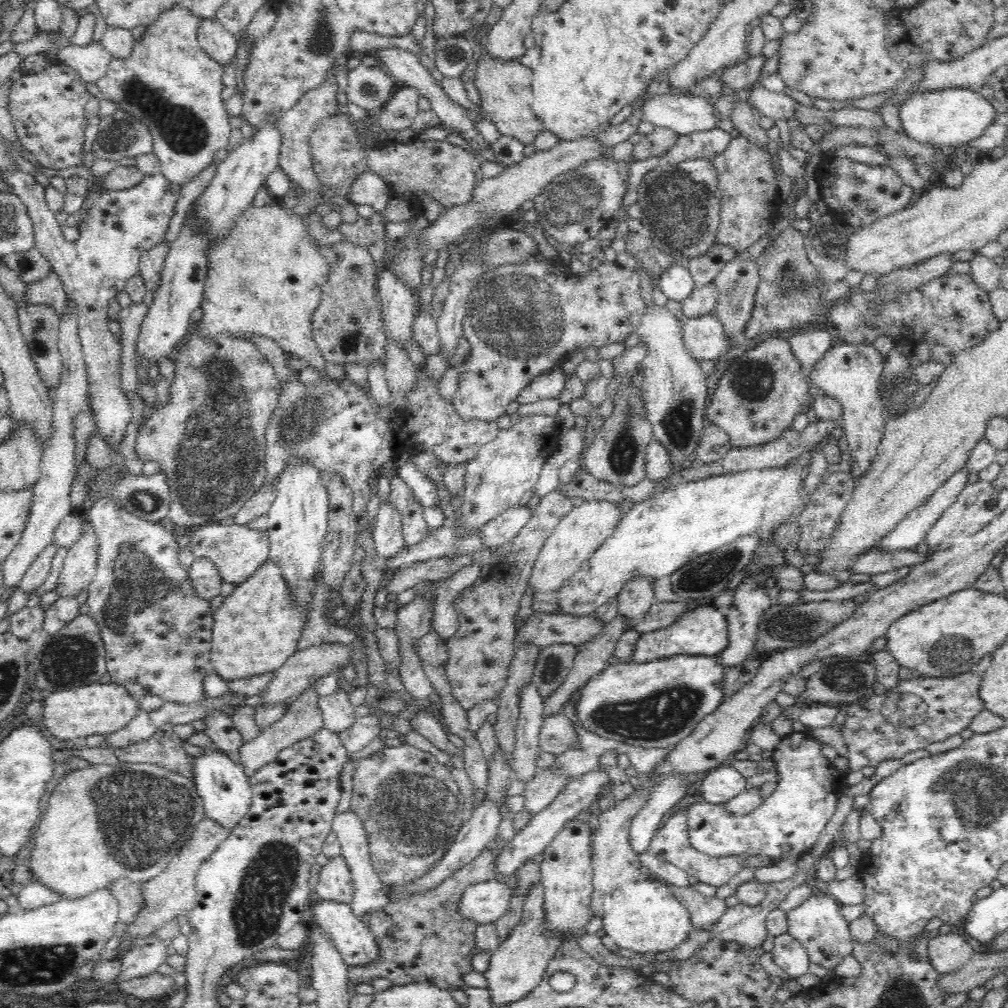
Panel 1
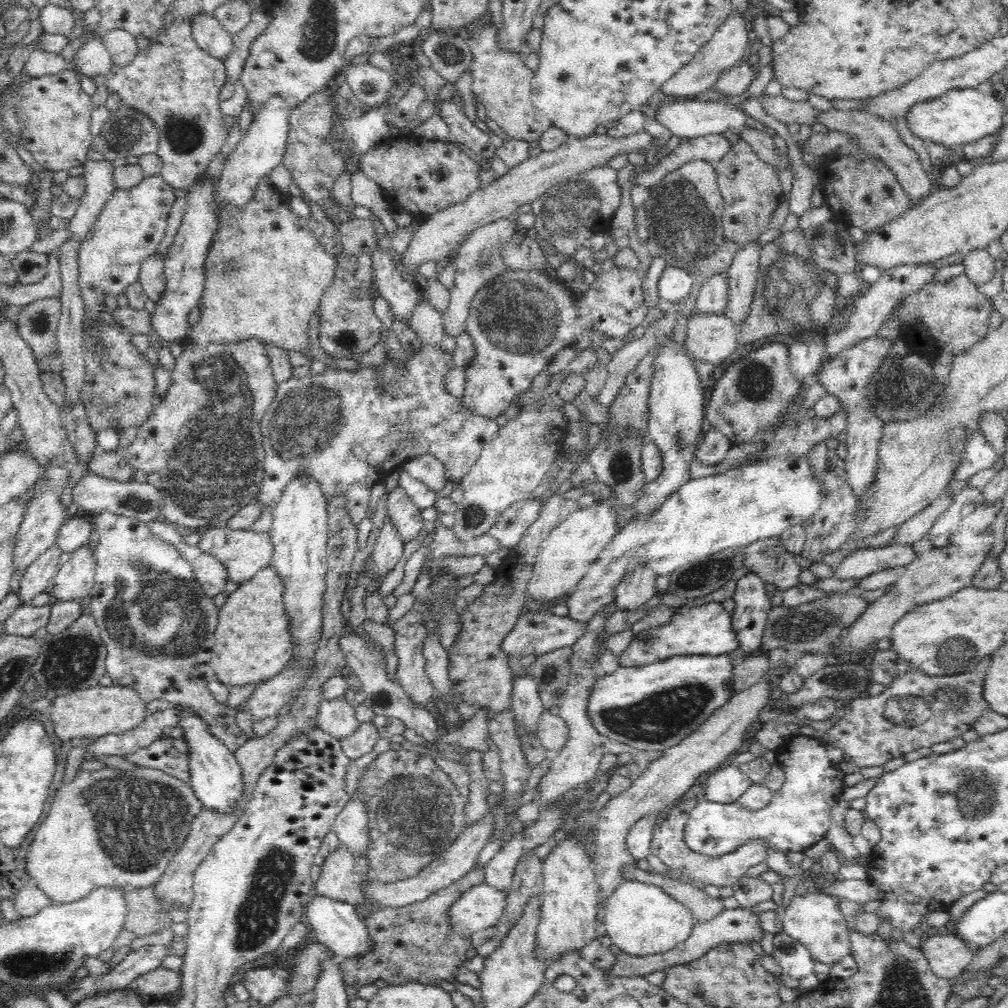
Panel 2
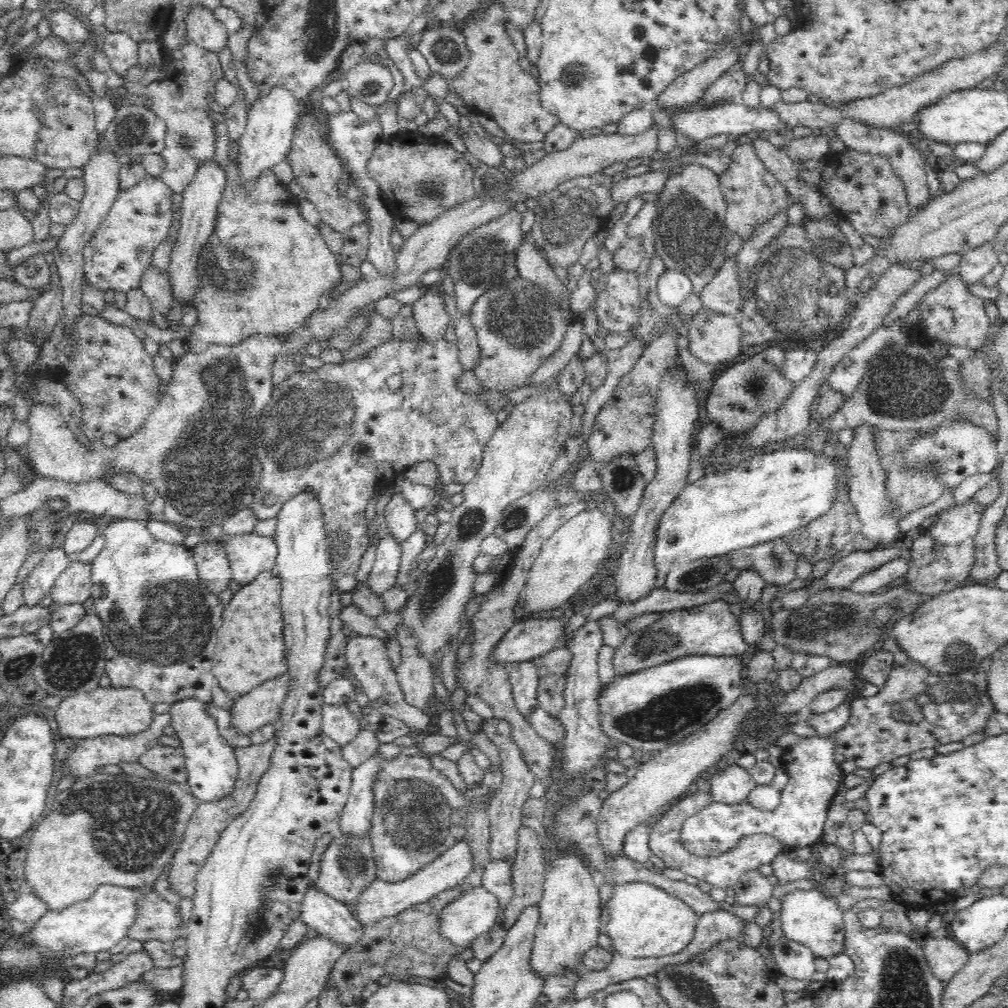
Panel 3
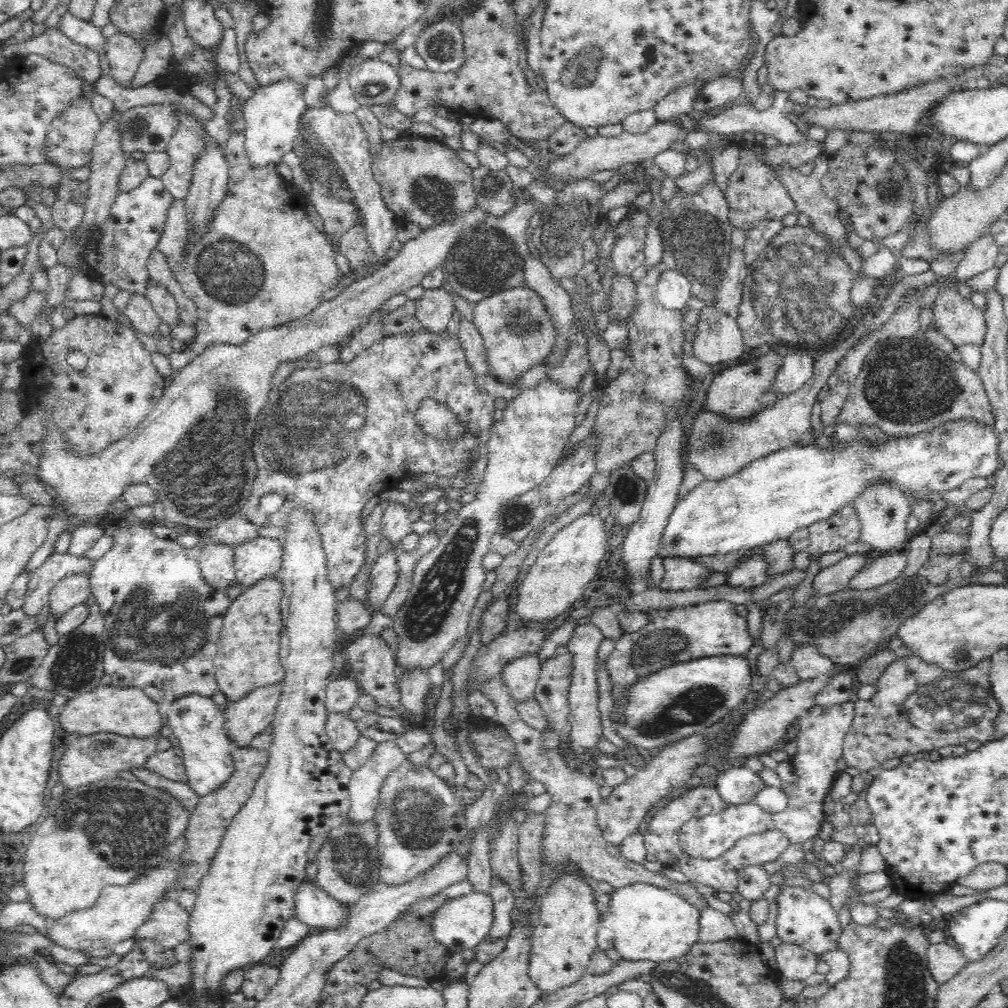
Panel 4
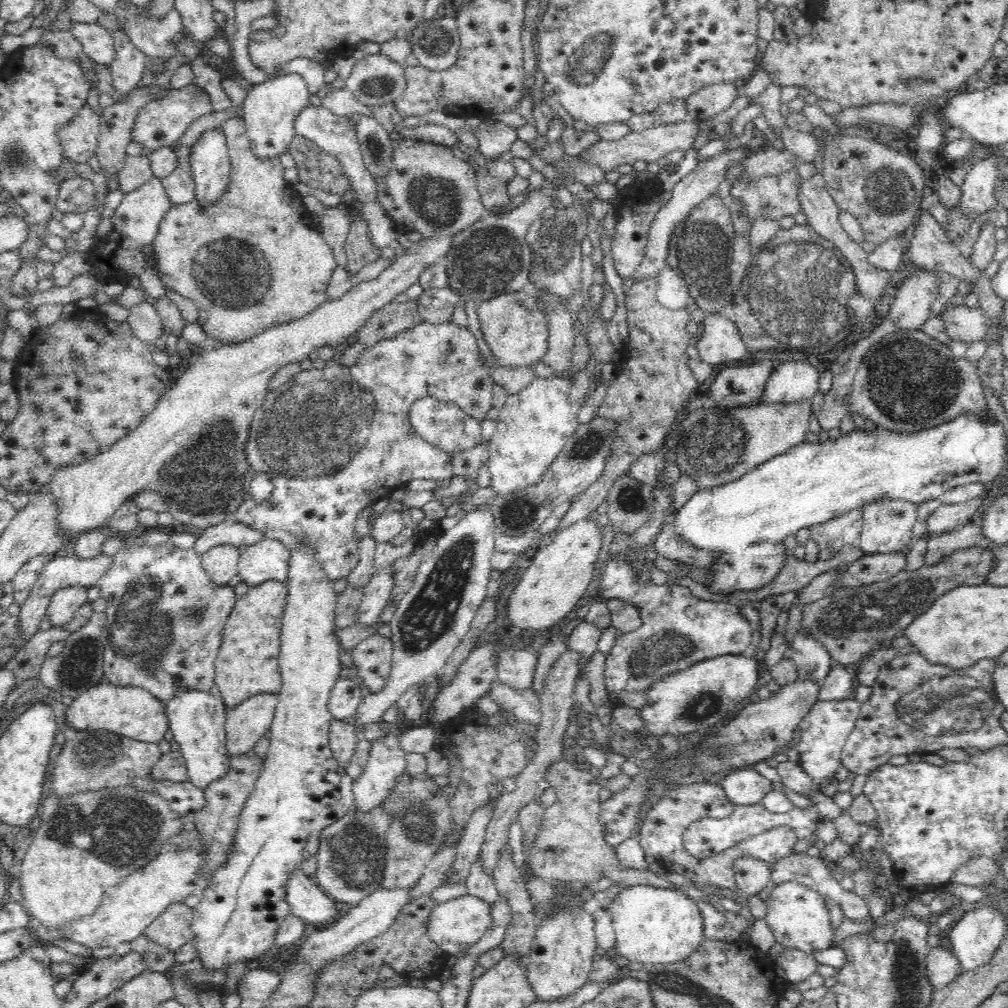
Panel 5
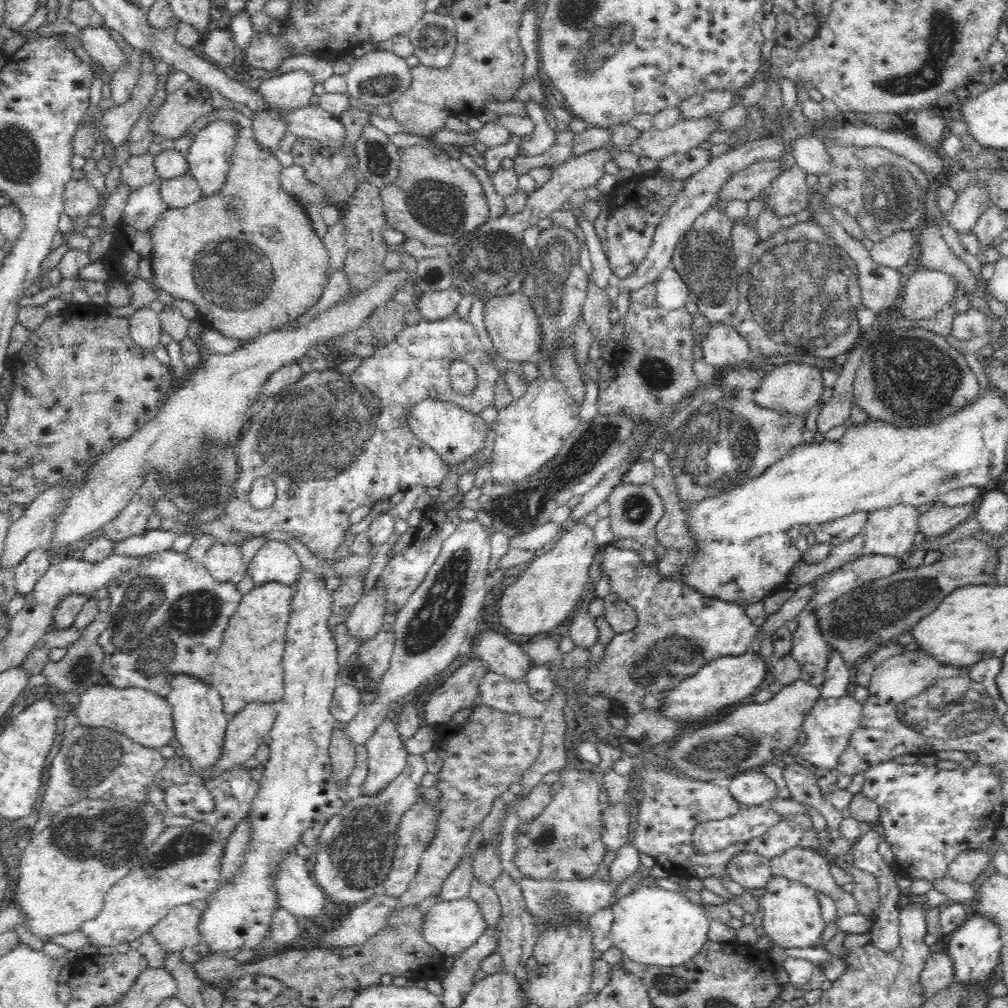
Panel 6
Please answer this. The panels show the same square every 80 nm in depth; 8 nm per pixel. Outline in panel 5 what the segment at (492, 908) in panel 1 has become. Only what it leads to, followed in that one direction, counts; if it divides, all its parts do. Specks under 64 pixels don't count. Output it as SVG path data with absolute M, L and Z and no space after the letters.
M464 895L434 905L427 924L427 935L444 952L456 955L480 940L492 921L491 908L486 900L478 896Z

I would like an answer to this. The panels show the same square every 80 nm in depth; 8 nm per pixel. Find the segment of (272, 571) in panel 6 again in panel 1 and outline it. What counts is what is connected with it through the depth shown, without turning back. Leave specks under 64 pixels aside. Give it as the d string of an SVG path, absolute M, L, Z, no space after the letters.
M217 522L192 528L189 535L191 541L187 546L192 550L194 558L208 557L219 569L224 583L243 584L258 568L269 562L270 543L267 531L258 531L239 524L228 526Z

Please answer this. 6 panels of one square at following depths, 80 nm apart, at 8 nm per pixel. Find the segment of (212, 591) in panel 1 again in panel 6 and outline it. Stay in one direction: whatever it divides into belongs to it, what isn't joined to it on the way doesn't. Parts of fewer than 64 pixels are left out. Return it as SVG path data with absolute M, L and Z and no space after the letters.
M214 543L203 556L203 566L219 582L228 582L245 567L240 547L236 544Z

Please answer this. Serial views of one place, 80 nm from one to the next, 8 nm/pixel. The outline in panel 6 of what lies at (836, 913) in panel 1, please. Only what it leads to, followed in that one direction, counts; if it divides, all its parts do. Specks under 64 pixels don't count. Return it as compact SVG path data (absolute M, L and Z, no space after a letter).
M773 875L764 885L764 894L758 899L758 911L762 914L761 930L774 944L784 949L814 947L826 933L827 925L820 913L816 891L797 880Z

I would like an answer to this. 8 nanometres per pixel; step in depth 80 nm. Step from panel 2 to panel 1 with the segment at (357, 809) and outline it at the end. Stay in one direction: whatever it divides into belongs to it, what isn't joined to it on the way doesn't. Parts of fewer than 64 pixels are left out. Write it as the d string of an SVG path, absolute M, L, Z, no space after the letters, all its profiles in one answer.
M349 808L334 817L332 830L337 834L342 846L341 856L346 859L348 867L352 871L352 879L354 879L354 900L350 902L350 907L358 918L366 920L371 912L384 908L389 903L389 898L385 895L386 885L379 879L371 863L369 841L364 830L364 821L360 819L358 813L354 814L354 811Z

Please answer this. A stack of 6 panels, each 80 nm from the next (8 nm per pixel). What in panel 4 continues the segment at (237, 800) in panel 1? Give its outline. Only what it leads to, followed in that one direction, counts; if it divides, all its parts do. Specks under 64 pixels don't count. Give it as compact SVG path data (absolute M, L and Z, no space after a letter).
M192 693L167 705L164 713L168 718L167 732L173 733L174 740L179 742L190 787L200 796L206 796L216 788L223 787L234 772L235 762L231 755L232 744L226 732L225 715L221 707L212 697L205 698L198 693Z

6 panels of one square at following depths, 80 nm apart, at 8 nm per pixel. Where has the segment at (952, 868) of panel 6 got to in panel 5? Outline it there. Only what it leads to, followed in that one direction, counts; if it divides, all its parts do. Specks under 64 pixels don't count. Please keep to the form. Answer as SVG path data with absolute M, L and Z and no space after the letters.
M980 856L980 858L970 859L963 867L958 867L950 882L956 884L964 884L966 886L982 886L986 884L988 888L991 885L990 882L998 883L998 874L1000 874L1000 864L993 858L985 858Z

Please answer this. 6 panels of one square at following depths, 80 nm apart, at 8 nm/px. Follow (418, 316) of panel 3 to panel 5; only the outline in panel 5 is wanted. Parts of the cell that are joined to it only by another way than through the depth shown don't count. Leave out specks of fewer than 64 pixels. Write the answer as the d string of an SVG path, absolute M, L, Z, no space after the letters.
M450 288L424 289L414 305L417 307L417 314L423 322L442 324L450 321L454 308L462 296Z

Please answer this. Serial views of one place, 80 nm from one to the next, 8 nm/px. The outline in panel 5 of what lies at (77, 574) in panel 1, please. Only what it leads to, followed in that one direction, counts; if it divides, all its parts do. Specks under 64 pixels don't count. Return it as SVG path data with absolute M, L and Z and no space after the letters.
M67 586L57 591L48 610L53 627L64 627L74 619L76 612L89 602L86 586Z

